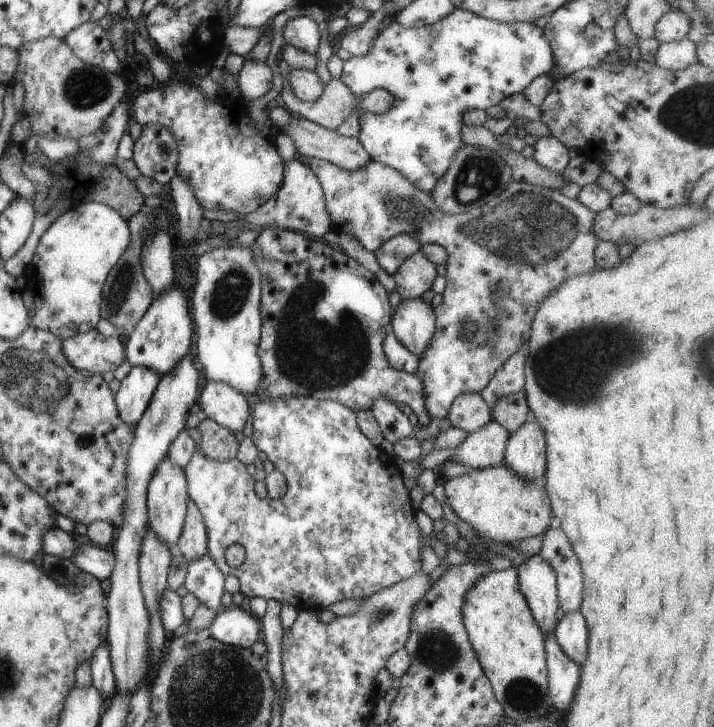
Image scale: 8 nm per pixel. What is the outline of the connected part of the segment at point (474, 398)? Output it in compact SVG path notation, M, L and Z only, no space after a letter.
M481 392L460 394L454 398L449 410L449 421L452 426L467 433L477 431L492 420L493 410L484 402Z

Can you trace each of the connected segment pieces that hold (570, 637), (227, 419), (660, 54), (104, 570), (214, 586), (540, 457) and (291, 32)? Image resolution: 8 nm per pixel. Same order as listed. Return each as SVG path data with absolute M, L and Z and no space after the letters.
M579 610L565 613L564 617L557 622L553 634L570 660L582 665L586 662L588 654L588 625Z
M206 382L198 402L208 419L235 433L244 430L250 418L250 404L244 394L224 382Z
M684 38L679 41L661 42L655 56L655 64L666 70L682 70L698 64L697 45Z
M78 538L78 544L71 561L80 568L80 571L91 574L100 582L110 580L116 564L114 554L100 546L94 546L86 539Z
M204 554L189 562L184 586L201 604L206 604L208 608L218 612L222 609L221 598L225 593L225 578L226 575L222 574L214 559Z
M530 417L510 434L503 462L526 482L544 479L547 465L546 440L542 426Z
M298 16L283 27L284 44L295 45L308 54L316 54L320 44L320 24L308 16Z

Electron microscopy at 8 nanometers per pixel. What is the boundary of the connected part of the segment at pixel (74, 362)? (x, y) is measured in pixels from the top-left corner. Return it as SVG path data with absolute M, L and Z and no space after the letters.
M96 328L62 340L62 352L74 368L90 374L114 372L121 362L127 360L124 340L117 334L103 336Z

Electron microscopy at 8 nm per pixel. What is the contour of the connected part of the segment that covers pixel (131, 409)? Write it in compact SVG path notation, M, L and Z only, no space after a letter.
M144 366L131 367L120 382L115 394L116 406L122 422L134 425L142 418L150 399L158 386L161 375Z

